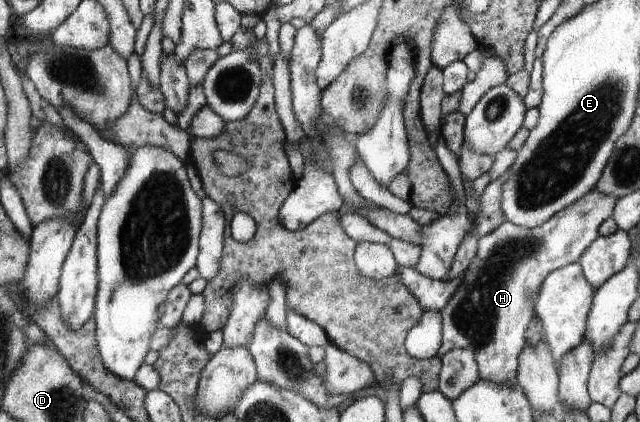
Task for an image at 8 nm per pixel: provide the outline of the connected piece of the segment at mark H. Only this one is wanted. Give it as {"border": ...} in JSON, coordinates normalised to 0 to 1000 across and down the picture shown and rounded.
{"border":[[[927,445],[923,455],[917,455],[895,483],[883,488],[880,498],[841,538],[817,540],[789,521],[770,550],[752,562],[745,578],[745,602],[727,642],[727,659],[720,664],[717,682],[711,687],[711,697],[705,701],[705,711],[698,716],[691,739],[689,825],[683,844],[689,848],[708,825],[738,827],[748,867],[752,900],[764,900],[780,915],[805,910],[811,872],[809,844],[820,820],[820,787],[830,754],[838,744],[833,701],[839,697],[839,687],[844,687],[848,664],[859,645],[903,621],[914,590],[936,562],[936,536],[945,521],[956,517],[964,474],[967,469],[945,464]]]}

